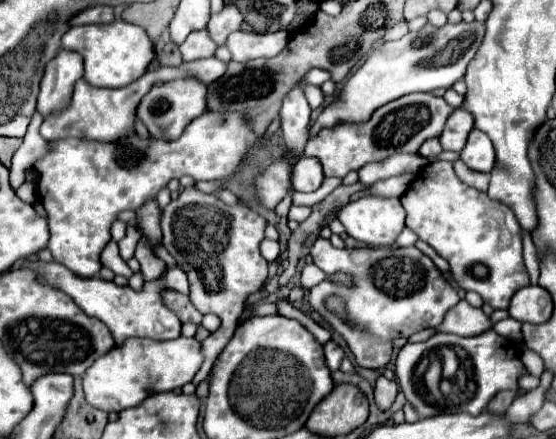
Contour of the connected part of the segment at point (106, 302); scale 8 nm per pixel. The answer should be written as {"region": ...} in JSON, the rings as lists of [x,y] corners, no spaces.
{"region":[[[37,261],[37,263],[29,263],[27,267],[37,269],[39,279],[43,283],[49,283],[49,285],[65,291],[71,299],[75,299],[75,303],[79,303],[79,307],[87,315],[97,317],[103,323],[107,323],[107,327],[111,327],[111,333],[113,333],[113,339],[117,345],[123,343],[127,337],[153,337],[157,341],[163,341],[163,339],[177,339],[181,335],[181,321],[161,301],[161,291],[165,291],[165,289],[189,294],[187,275],[179,267],[167,269],[163,279],[155,279],[155,281],[145,283],[145,287],[141,291],[133,291],[131,287],[119,287],[113,281],[103,281],[97,277],[91,277],[91,279],[77,277],[67,267],[63,267],[61,263],[55,263],[55,261],[53,263],[39,263]]]}

